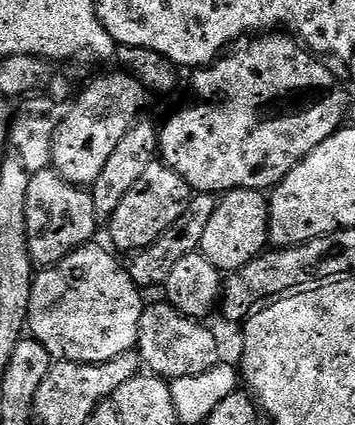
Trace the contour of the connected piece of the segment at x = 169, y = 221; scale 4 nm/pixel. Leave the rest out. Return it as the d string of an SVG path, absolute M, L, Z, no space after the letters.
M159 159L154 160L150 167L146 167L146 171L142 171L142 179L138 179L138 183L130 187L130 191L122 198L122 203L118 203L112 216L107 218L108 237L124 255L150 247L150 243L154 243L154 239L158 239L158 235L172 226L178 220L178 215L182 215L182 211L186 211L193 196L194 191L186 183L186 179L178 175L178 171Z

